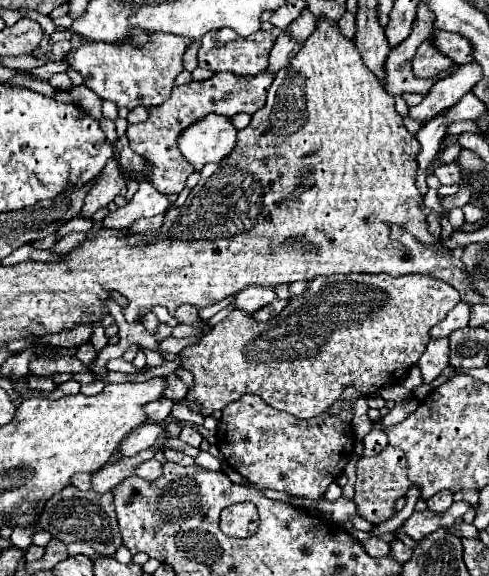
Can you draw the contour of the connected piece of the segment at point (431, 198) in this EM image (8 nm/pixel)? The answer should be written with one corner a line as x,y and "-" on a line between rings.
429,189
429,191
427,191
427,195
425,195
425,205
427,205
429,209
433,209
435,213
439,213
439,215
447,217
447,211
441,207
437,191
435,191
435,189

